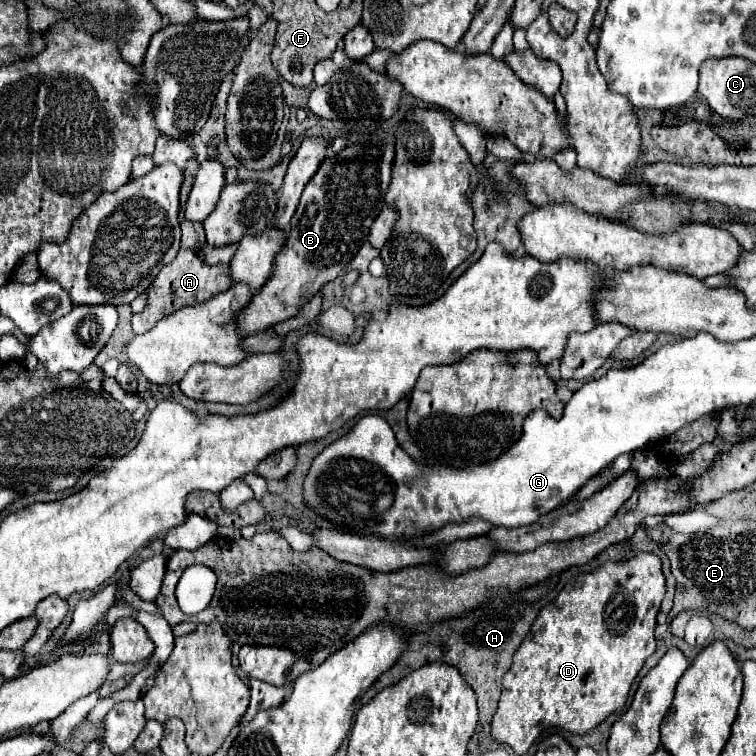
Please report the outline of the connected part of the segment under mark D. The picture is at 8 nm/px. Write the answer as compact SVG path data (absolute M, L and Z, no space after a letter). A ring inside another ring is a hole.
M636 553L626 561L606 561L598 569L570 581L552 603L540 609L532 629L514 653L510 671L502 679L502 697L492 719L492 737L524 755L546 727L562 727L584 735L610 713L624 707L632 681L644 661L656 651L656 615L666 593L662 561L654 553Z

